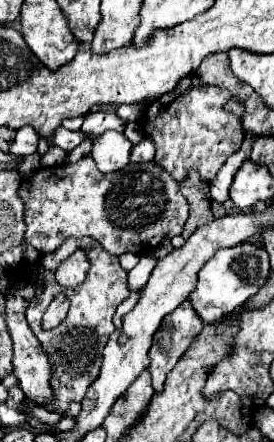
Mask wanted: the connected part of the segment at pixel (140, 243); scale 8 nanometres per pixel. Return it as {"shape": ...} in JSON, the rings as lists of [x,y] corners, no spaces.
{"shape":[[[84,156],[84,160],[78,160],[76,164],[40,168],[32,180],[22,182],[20,198],[26,204],[26,240],[42,254],[54,252],[68,236],[92,236],[106,248],[106,252],[114,256],[122,256],[126,252],[144,254],[154,250],[164,238],[174,238],[182,234],[188,218],[188,202],[180,194],[178,184],[154,162],[140,164],[138,168],[126,168],[114,174],[102,174],[96,168],[92,156]]]}

